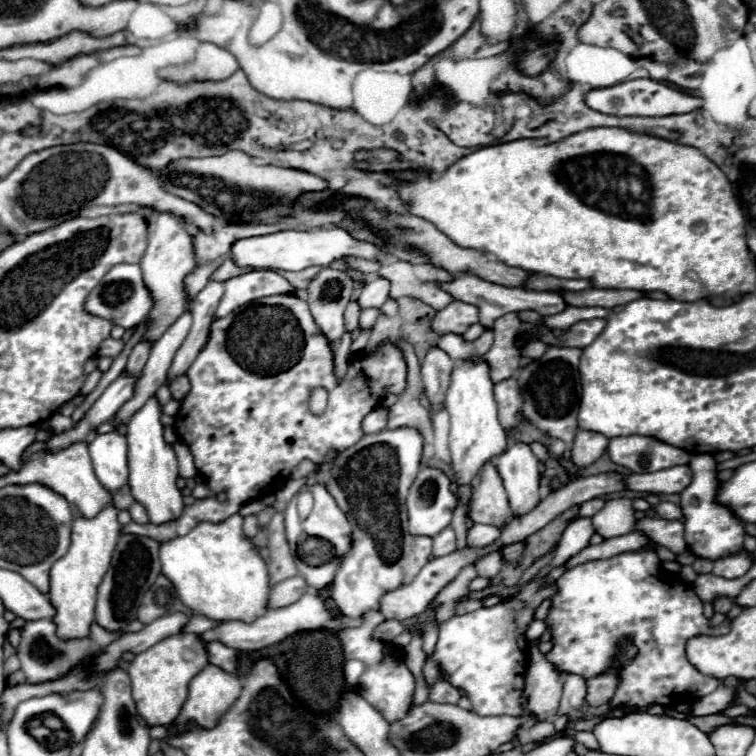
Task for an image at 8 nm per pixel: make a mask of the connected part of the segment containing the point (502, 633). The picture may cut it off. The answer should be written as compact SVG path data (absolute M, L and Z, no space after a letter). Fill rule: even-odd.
M541 580L531 582L515 598L507 598L491 608L453 616L439 626L439 638L433 654L425 658L423 678L431 688L439 678L447 680L469 696L473 712L479 716L521 716L523 688L527 668L527 624L535 608L555 592L555 586L541 588Z

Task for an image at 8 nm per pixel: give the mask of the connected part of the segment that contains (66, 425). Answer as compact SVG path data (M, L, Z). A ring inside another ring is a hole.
M51 416L51 428L53 432L65 432L73 426L73 420L67 416Z

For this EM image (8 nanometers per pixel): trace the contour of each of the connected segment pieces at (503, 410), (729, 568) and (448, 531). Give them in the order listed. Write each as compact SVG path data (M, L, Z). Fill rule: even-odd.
M507 378L495 384L495 400L499 406L499 422L505 432L525 422L521 418L521 390L517 390L517 378Z
M739 552L735 556L719 558L714 562L712 573L721 578L741 578L751 568L751 560L745 556L745 552Z
M445 528L433 538L433 556L447 556L457 550L457 538L453 528Z

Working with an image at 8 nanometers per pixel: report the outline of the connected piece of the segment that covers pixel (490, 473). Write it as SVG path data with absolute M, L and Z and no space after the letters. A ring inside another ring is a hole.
M491 462L483 466L481 474L483 474L483 480L473 490L471 520L475 524L489 524L489 526L503 528L507 524L507 518L511 516L503 482Z

